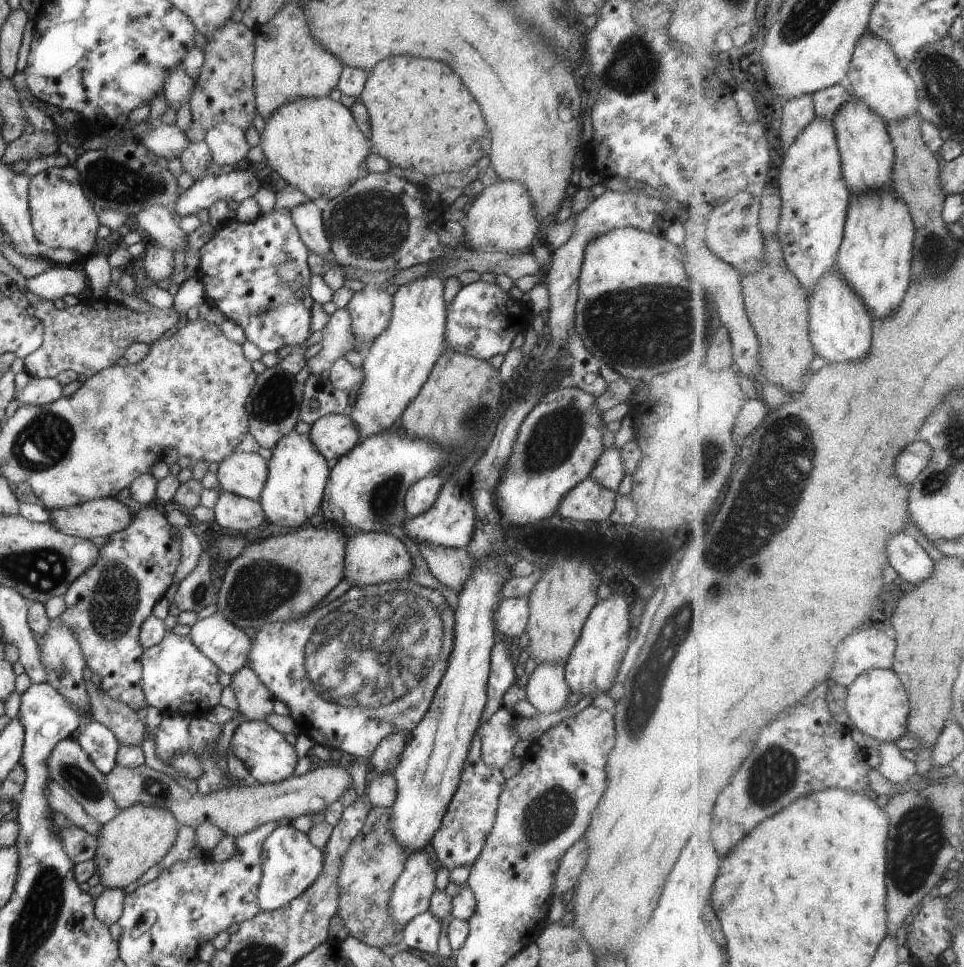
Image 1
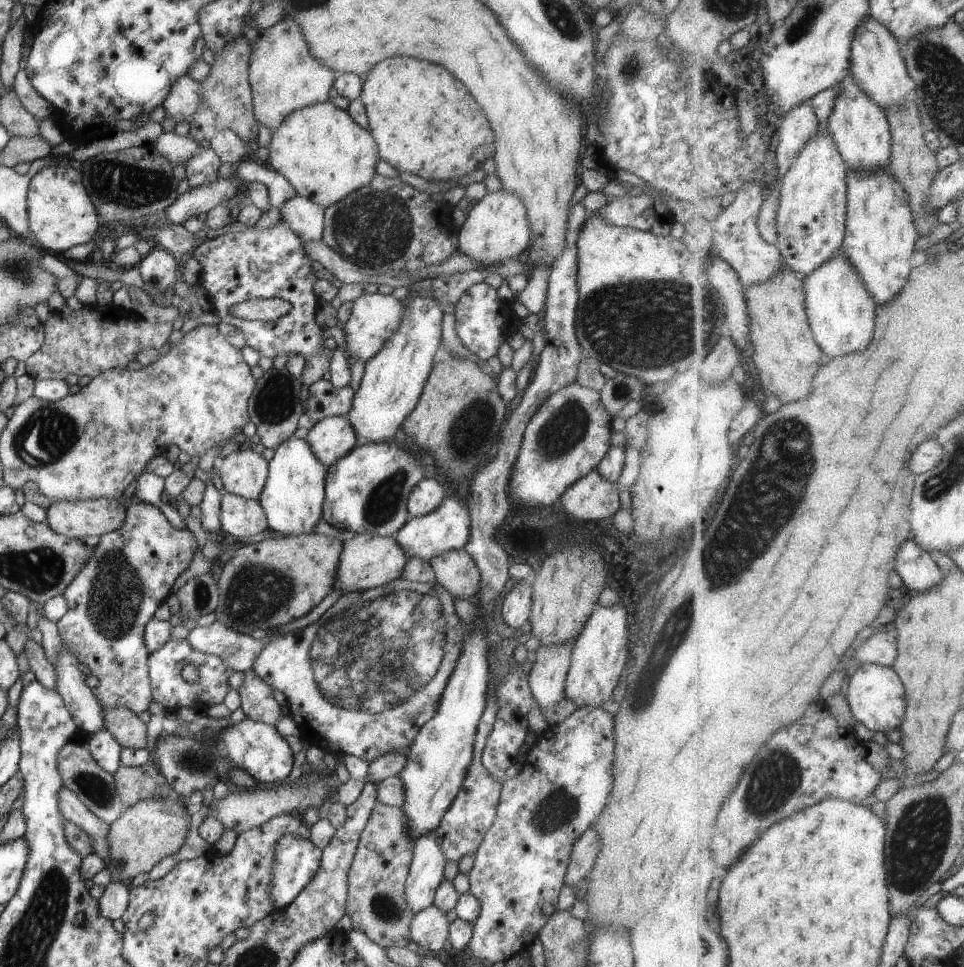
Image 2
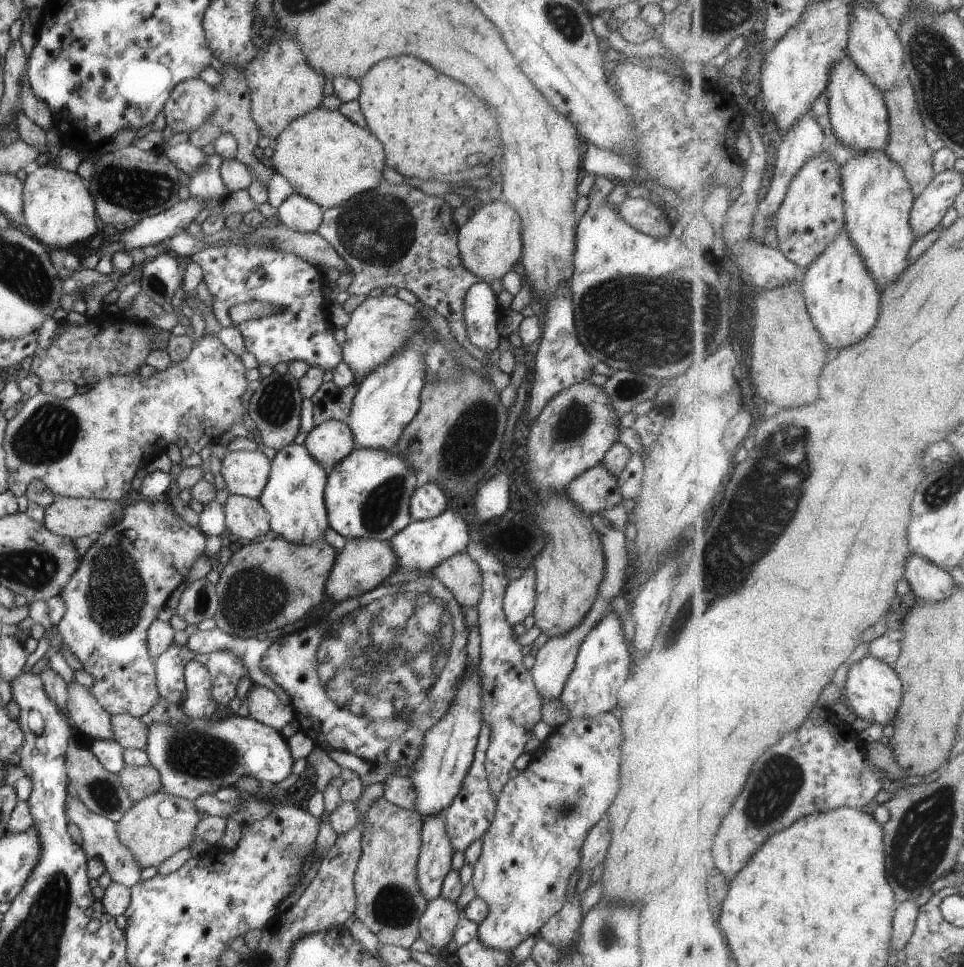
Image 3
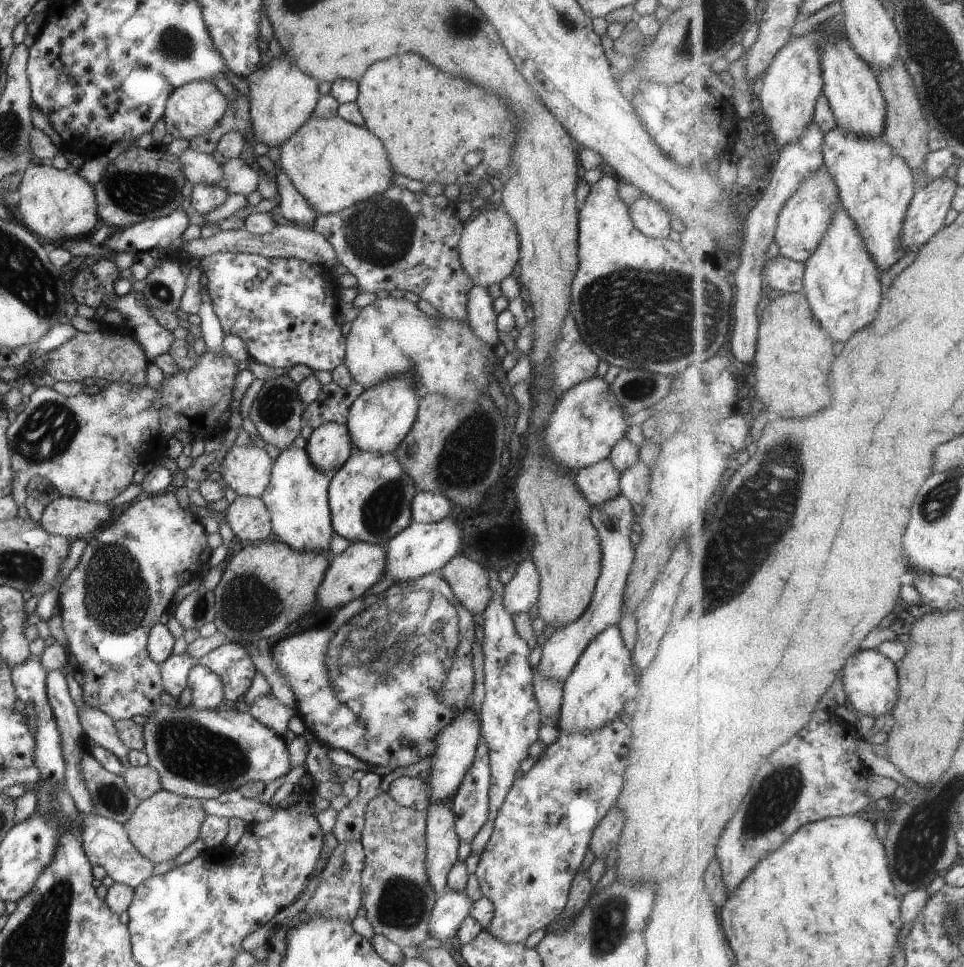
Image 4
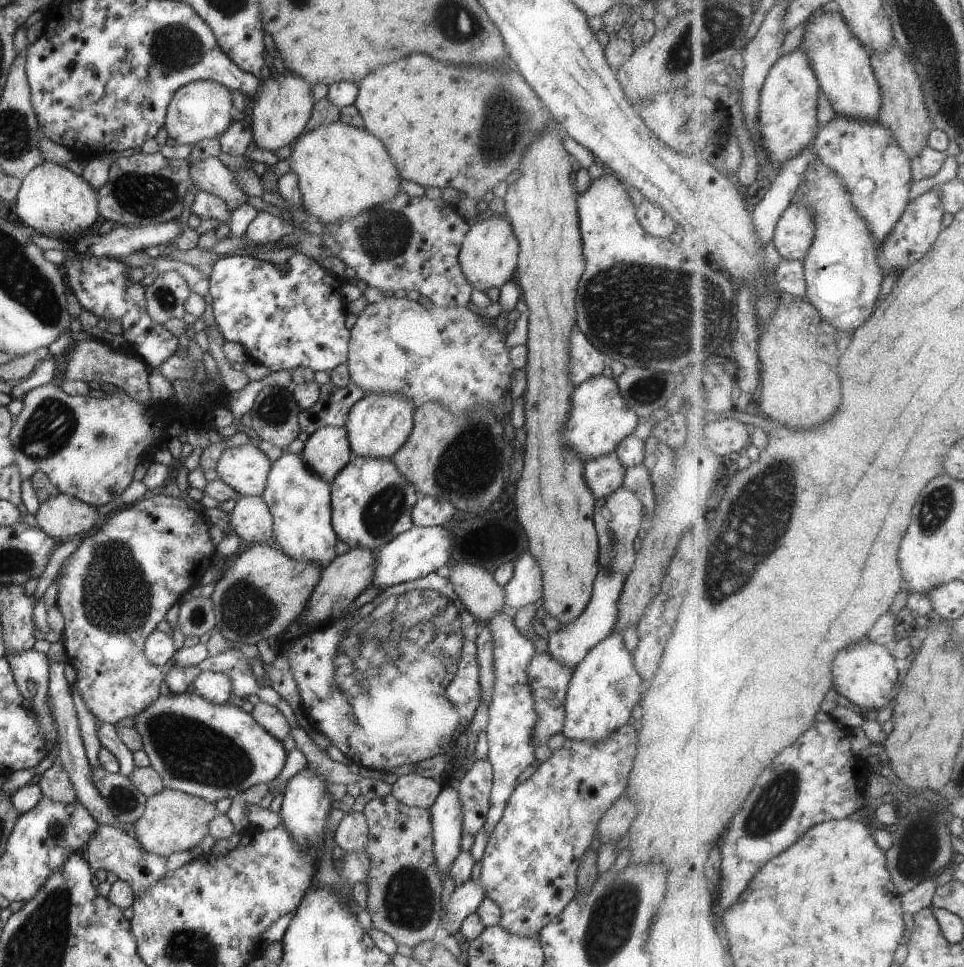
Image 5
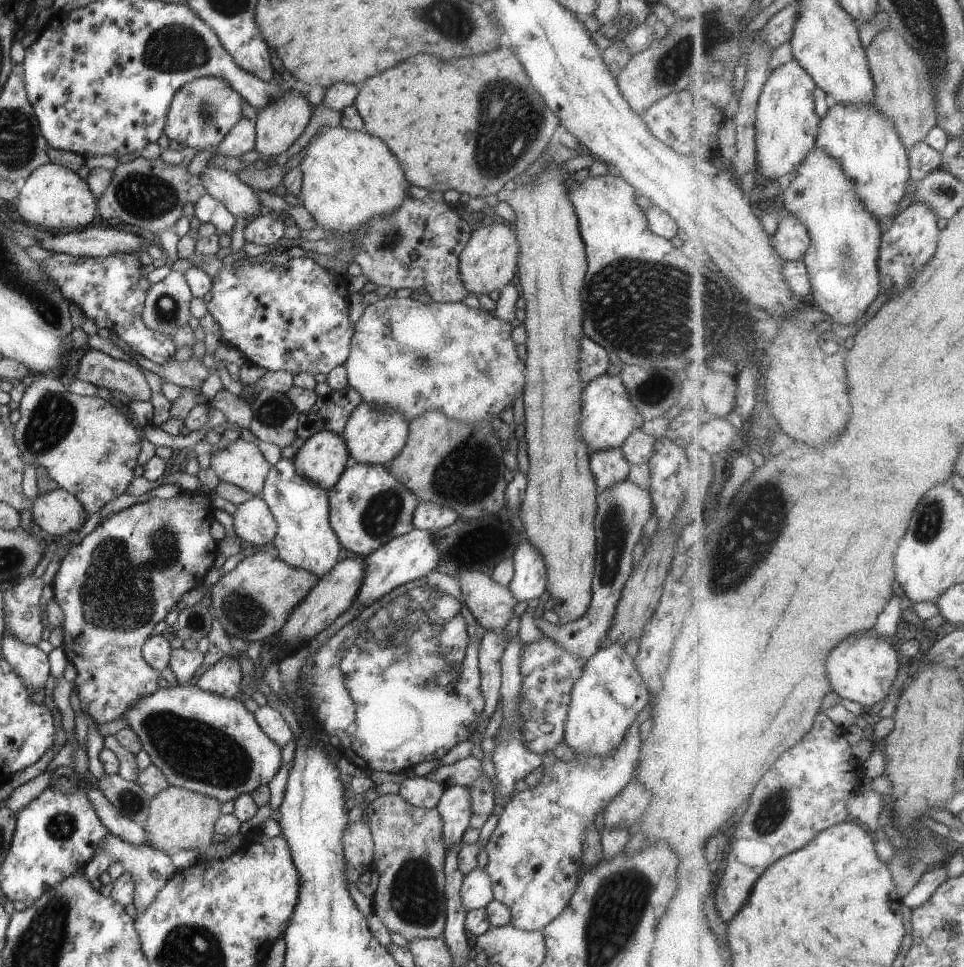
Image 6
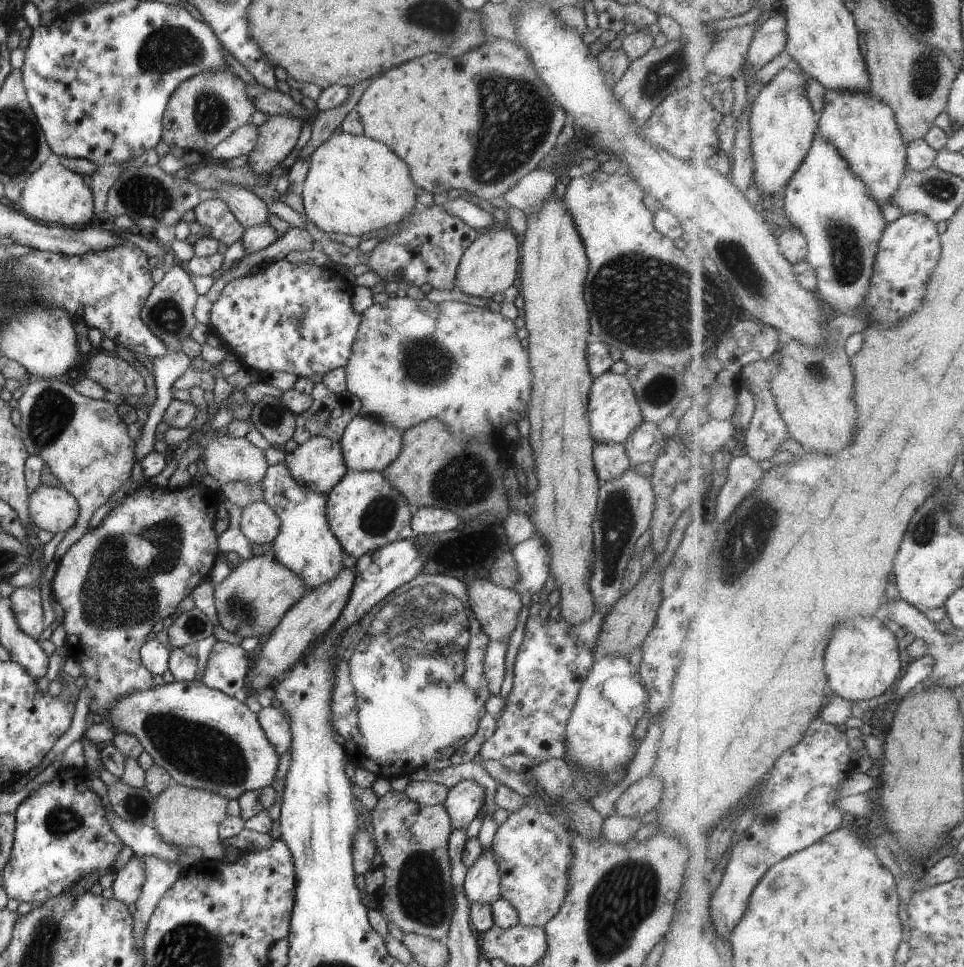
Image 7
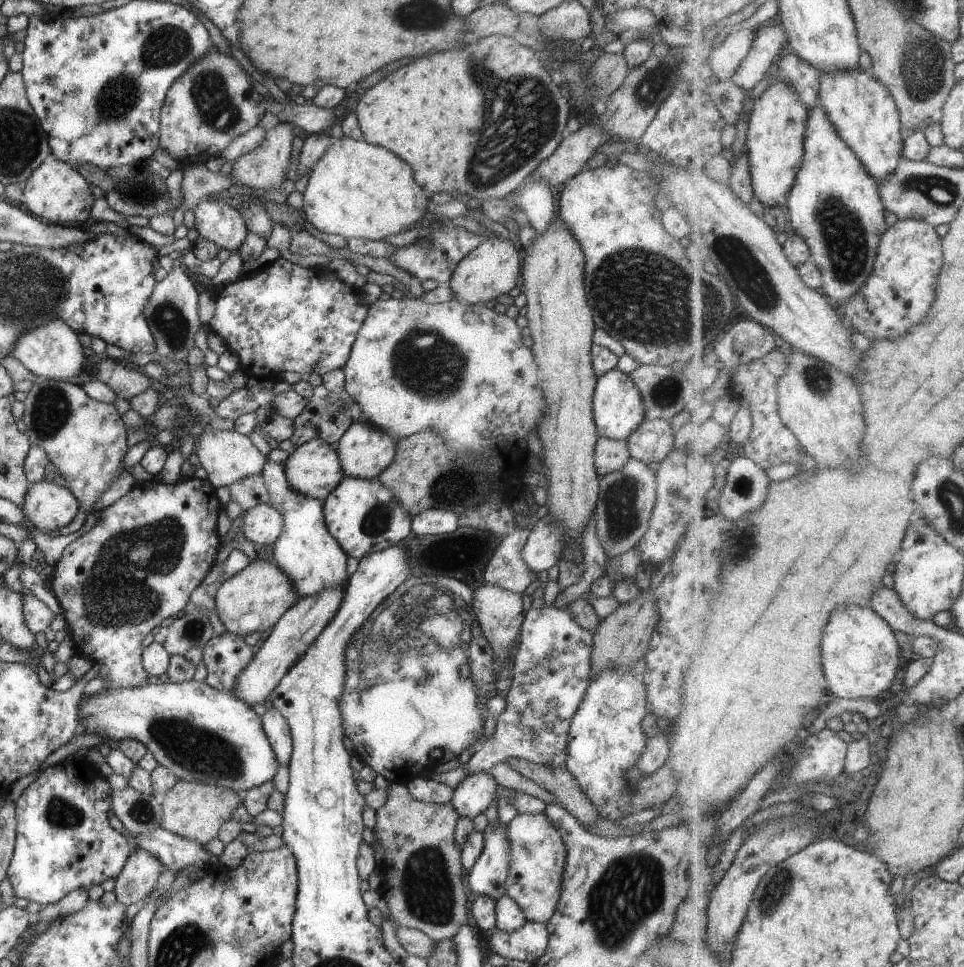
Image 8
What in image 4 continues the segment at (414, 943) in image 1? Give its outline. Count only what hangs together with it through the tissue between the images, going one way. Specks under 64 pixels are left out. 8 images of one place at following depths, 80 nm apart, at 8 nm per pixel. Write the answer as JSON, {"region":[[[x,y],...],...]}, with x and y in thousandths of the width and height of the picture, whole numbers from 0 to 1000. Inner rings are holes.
{"region":[[[480,920],[453,926],[444,951],[444,968],[471,975],[476,957],[489,941],[489,934]]]}

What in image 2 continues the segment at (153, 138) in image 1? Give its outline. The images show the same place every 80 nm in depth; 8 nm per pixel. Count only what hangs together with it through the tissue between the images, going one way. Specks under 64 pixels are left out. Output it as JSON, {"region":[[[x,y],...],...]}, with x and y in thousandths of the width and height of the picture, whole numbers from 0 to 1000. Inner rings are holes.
{"region":[[[168,137],[163,145],[156,150],[169,163],[172,163],[177,170],[192,170],[204,156],[209,150],[197,144],[195,141],[186,141],[182,138]]]}

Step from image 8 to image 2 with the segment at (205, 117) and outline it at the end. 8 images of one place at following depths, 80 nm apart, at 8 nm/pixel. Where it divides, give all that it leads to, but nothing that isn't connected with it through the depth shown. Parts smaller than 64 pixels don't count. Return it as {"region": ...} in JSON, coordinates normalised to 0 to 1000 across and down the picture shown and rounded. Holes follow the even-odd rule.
{"region":[[[195,77],[188,78],[176,89],[173,99],[168,105],[171,121],[180,124],[182,128],[188,125],[197,125],[210,102],[210,91]]]}

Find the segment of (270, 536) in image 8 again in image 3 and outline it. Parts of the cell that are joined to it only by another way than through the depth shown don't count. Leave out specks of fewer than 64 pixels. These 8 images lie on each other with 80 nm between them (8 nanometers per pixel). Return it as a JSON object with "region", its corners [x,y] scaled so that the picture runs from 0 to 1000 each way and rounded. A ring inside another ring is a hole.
{"region":[[[238,512],[231,521],[232,546],[246,556],[273,556],[280,548],[278,529],[269,516],[250,512]]]}

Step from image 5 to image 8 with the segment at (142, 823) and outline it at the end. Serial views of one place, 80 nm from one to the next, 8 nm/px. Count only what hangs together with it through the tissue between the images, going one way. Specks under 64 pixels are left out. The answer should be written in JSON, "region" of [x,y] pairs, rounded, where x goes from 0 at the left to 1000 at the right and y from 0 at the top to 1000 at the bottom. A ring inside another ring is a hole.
{"region":[[[184,808],[168,825],[168,849],[165,856],[184,865],[214,873],[225,865],[227,855],[237,849],[240,840],[251,829],[250,821],[220,811]]]}

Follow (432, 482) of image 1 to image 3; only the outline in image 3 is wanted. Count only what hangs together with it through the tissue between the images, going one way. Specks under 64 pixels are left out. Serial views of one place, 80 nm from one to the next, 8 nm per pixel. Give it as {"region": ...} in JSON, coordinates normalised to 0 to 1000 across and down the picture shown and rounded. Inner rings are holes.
{"region":[[[442,498],[425,513],[423,528],[426,539],[440,539],[452,535],[464,523],[462,511],[451,499]]]}

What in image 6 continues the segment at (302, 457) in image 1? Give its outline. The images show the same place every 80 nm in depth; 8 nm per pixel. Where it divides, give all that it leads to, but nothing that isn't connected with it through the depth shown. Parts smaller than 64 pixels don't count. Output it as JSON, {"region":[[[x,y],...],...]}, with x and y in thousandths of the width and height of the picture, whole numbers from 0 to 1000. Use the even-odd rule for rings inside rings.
{"region":[[[291,473],[279,483],[269,514],[278,523],[286,540],[282,562],[289,579],[322,592],[330,600],[338,595],[352,580],[354,571],[353,560],[340,537],[340,507],[313,493],[305,485],[303,474]]]}

